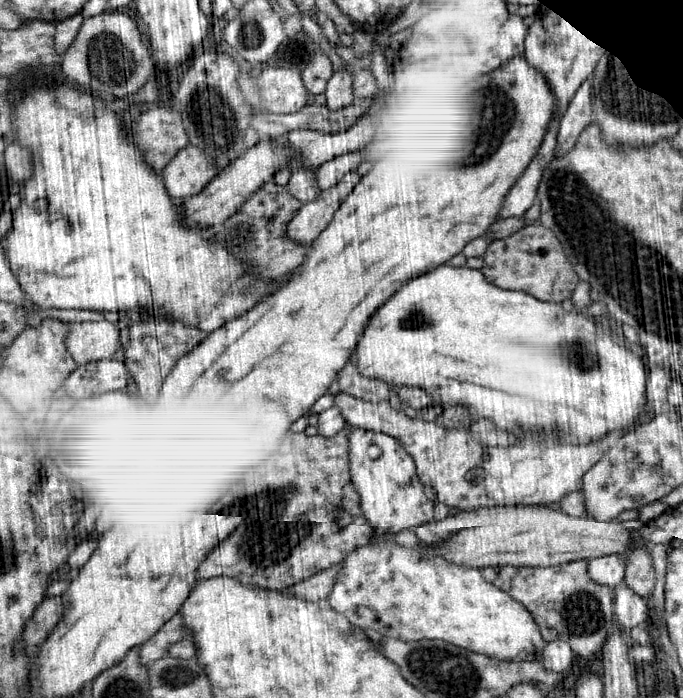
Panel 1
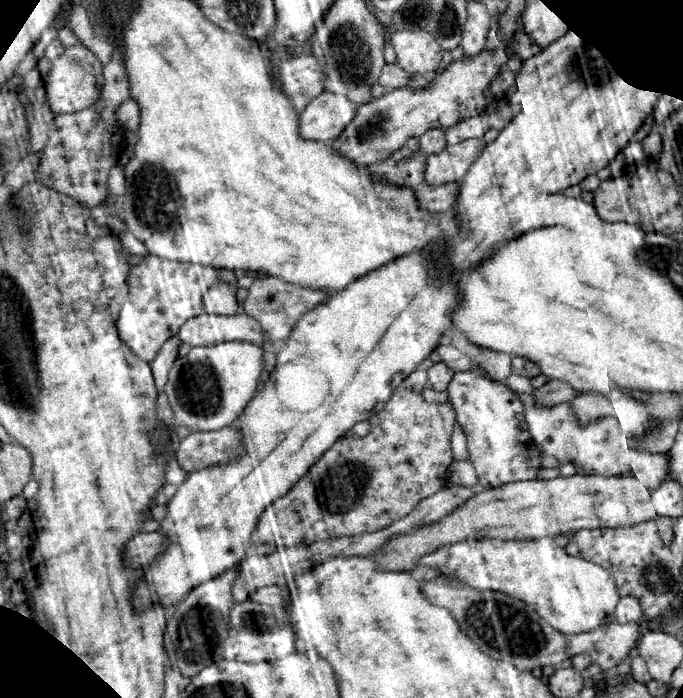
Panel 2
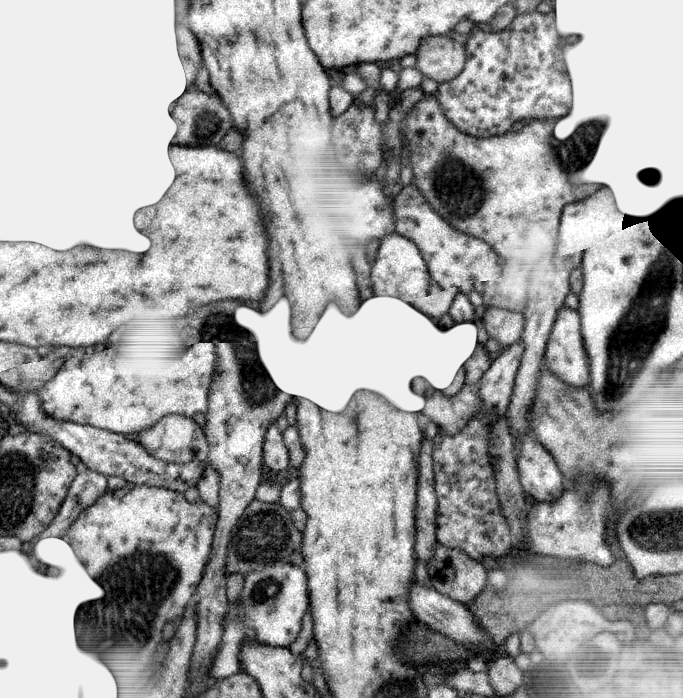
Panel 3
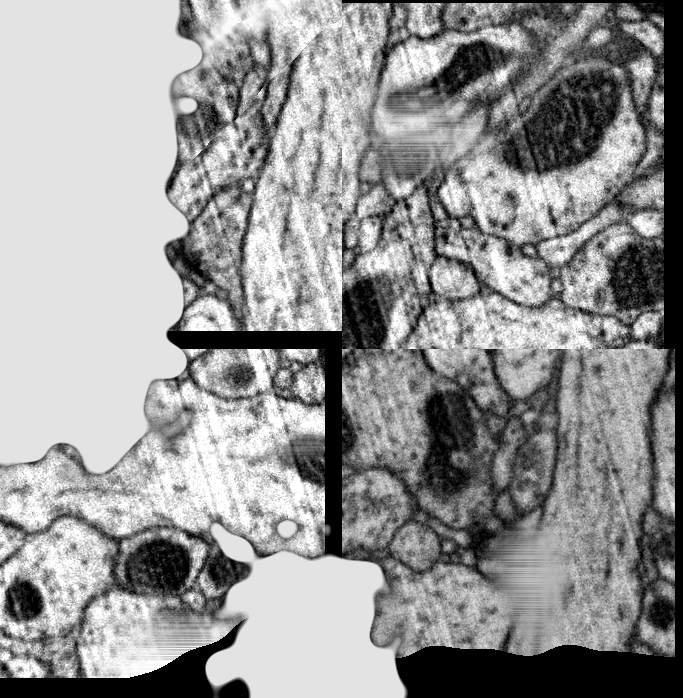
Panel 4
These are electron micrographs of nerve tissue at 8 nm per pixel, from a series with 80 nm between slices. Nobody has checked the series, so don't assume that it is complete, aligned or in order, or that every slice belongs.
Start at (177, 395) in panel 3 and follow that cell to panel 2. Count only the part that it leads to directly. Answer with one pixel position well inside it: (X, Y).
(572, 596)

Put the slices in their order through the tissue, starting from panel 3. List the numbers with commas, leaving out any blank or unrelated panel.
3, 4, 1, 2

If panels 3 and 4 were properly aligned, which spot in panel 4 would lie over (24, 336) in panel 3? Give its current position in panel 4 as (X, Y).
(202, 391)

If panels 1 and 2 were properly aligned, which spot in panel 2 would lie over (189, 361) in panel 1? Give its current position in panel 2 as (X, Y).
(308, 311)

